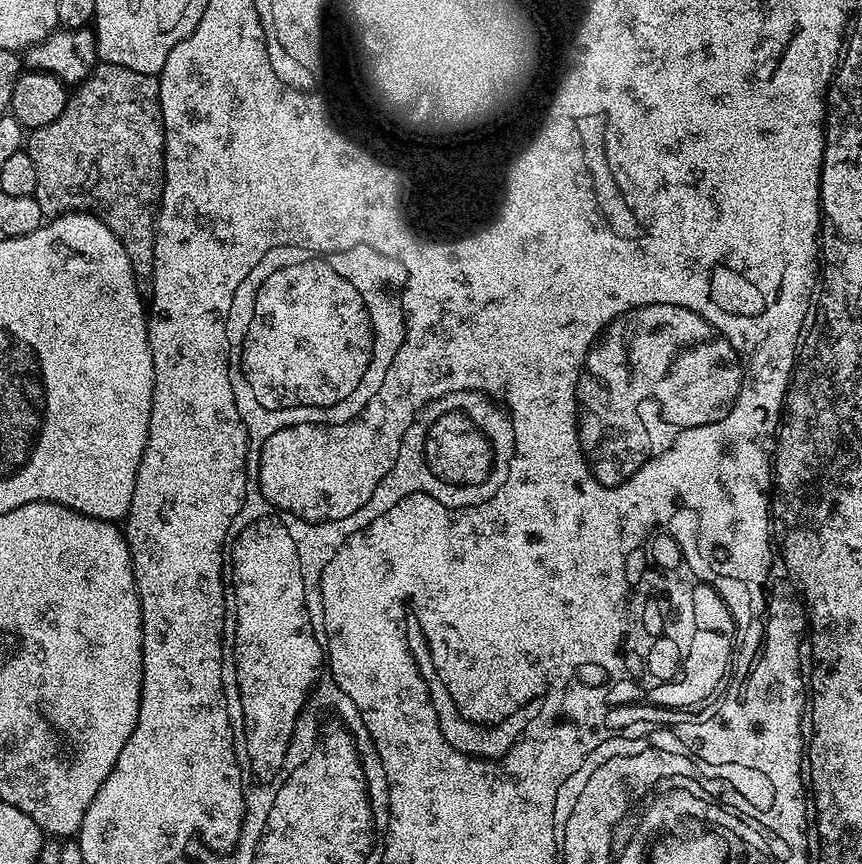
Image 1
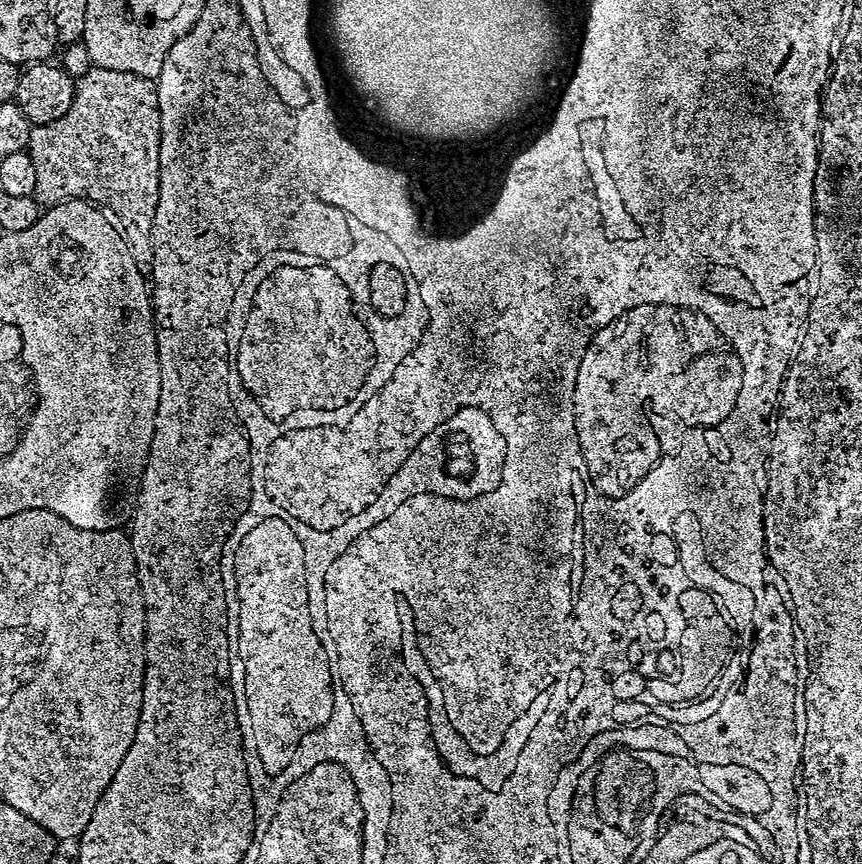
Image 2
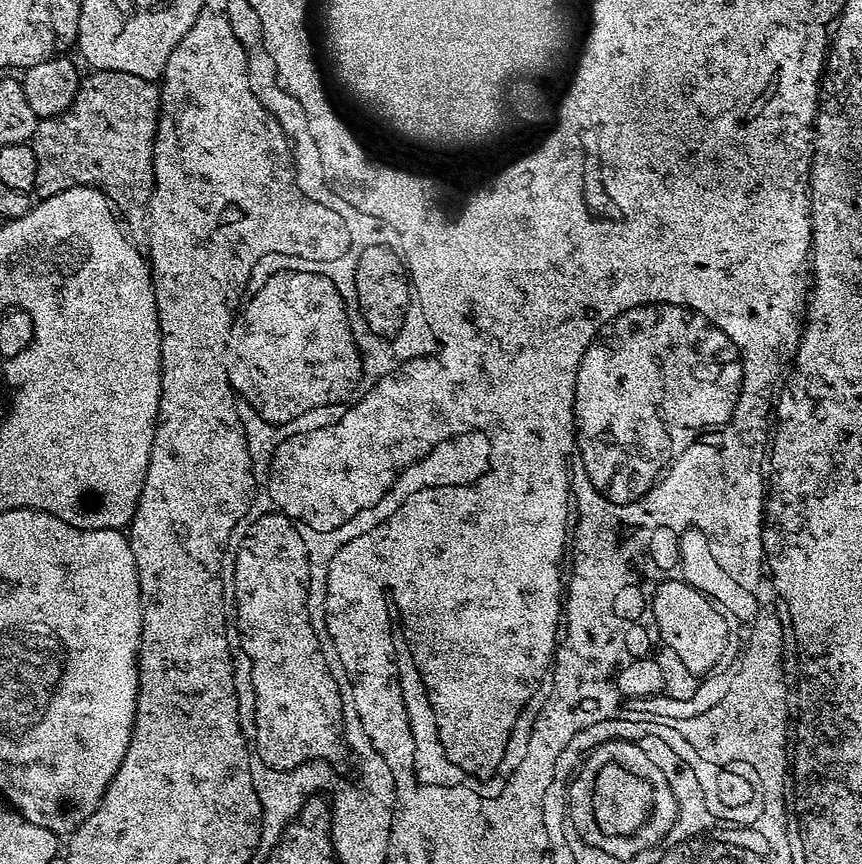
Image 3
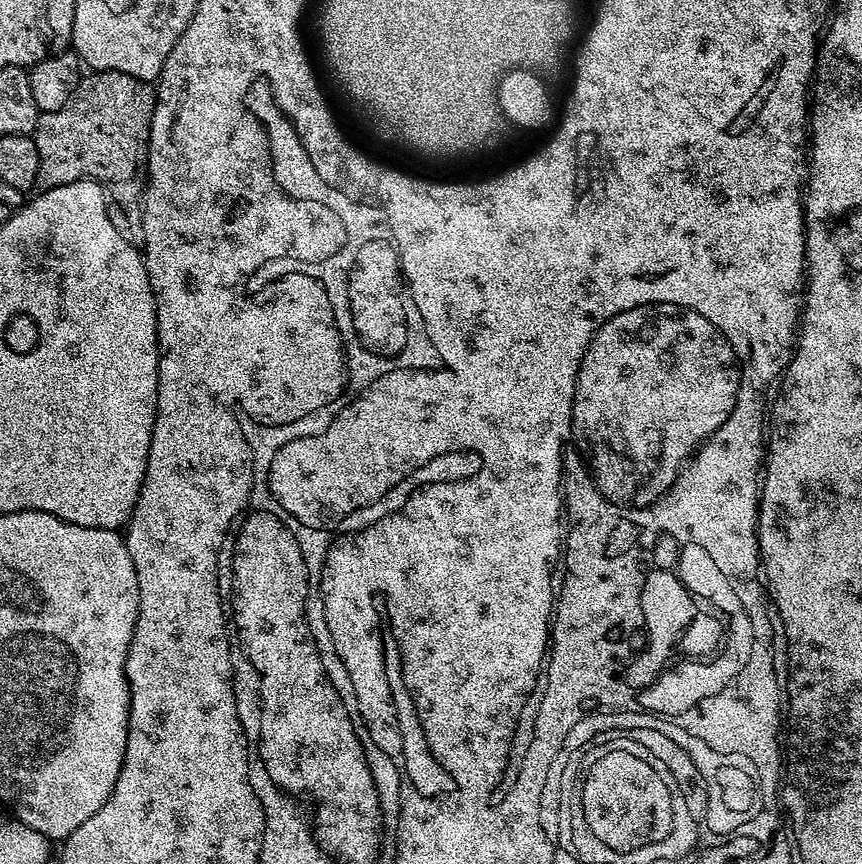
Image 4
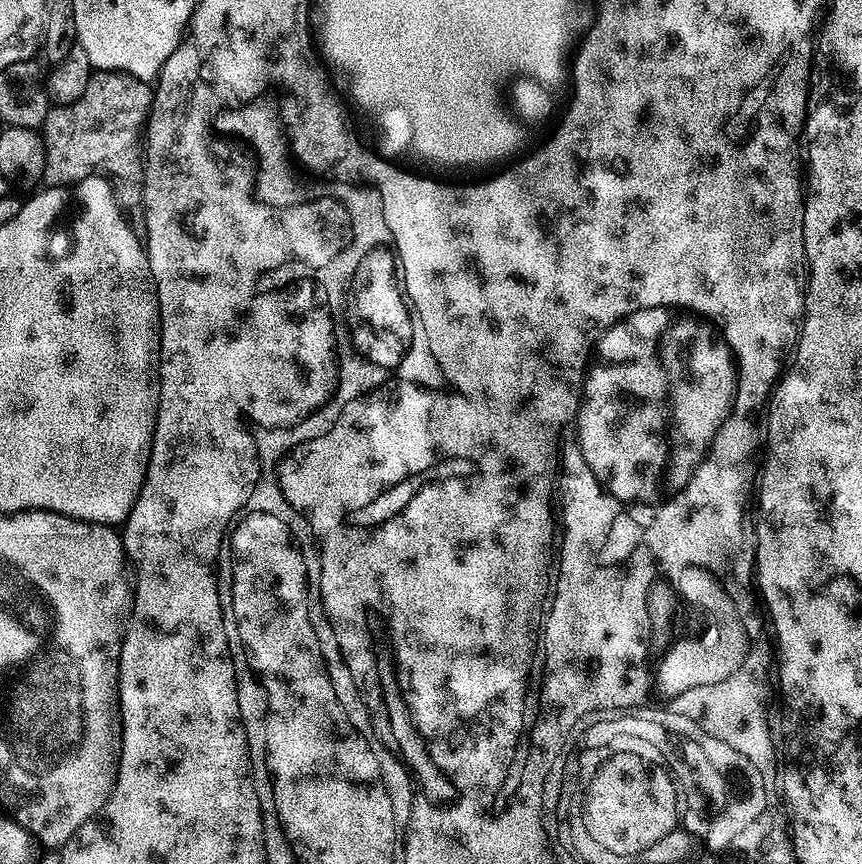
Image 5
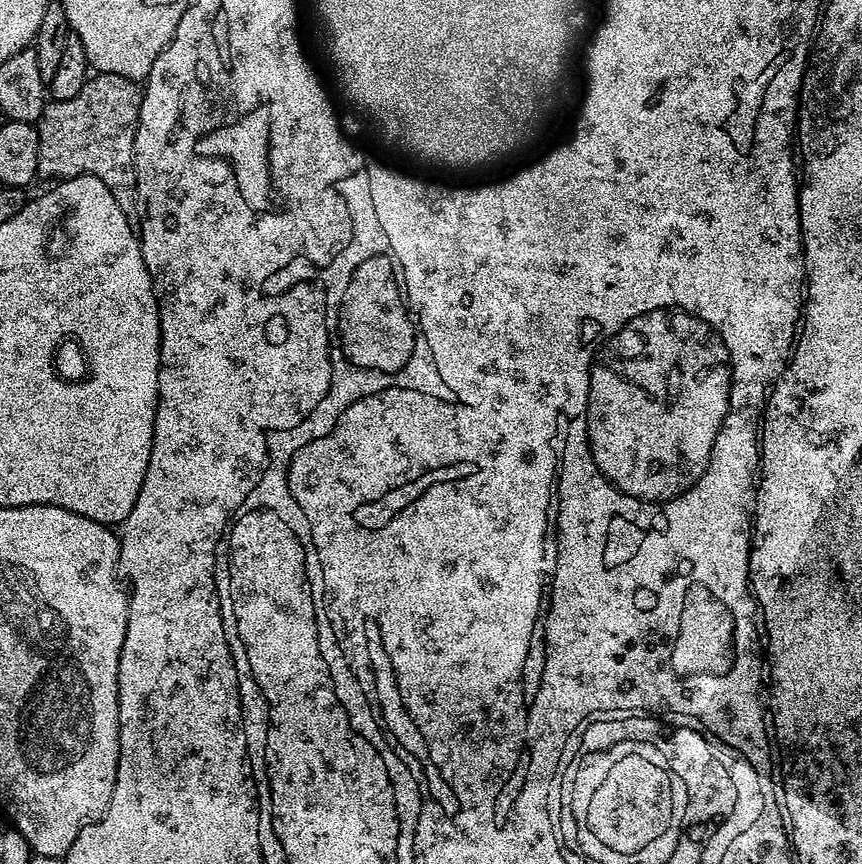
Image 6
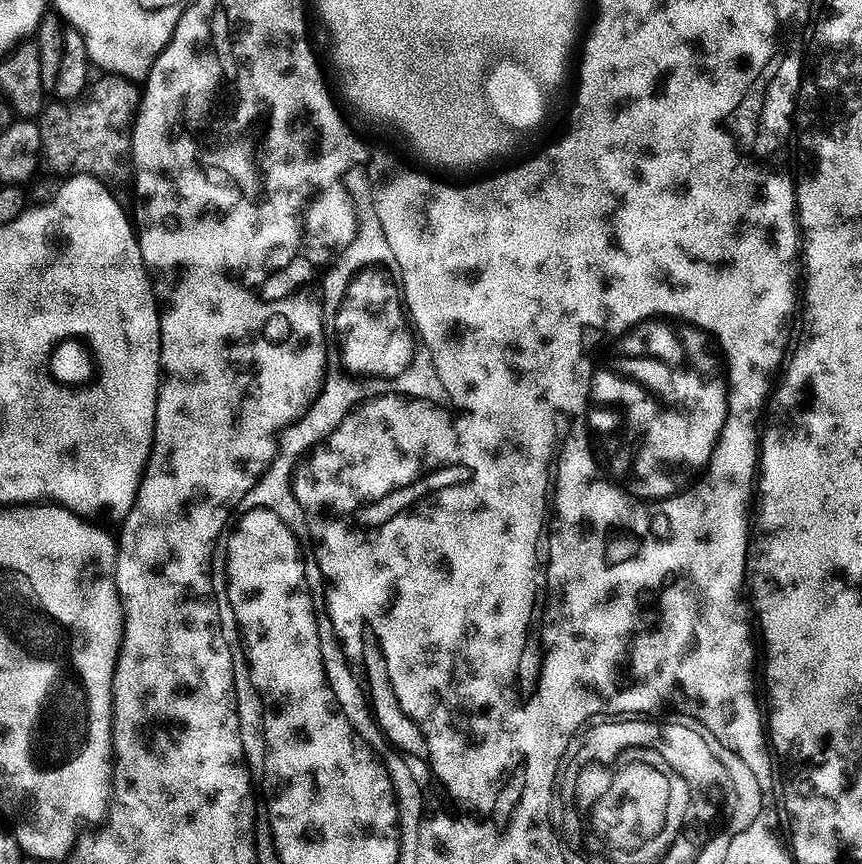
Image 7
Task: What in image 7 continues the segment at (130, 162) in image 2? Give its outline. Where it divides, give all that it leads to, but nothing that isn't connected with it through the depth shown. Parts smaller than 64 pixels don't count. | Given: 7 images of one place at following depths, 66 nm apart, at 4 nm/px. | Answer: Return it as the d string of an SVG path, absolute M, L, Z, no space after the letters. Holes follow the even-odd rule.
M100 74L89 83L88 87L84 89L84 93L82 93L78 98L74 98L73 100L67 102L52 102L47 105L41 111L38 117L38 123L40 126L40 151L42 153L42 160L45 165L49 164L50 167L53 168L51 171L53 173L56 172L64 172L63 174L79 174L81 176L93 176L94 178L98 178L99 180L104 181L105 184L109 186L117 186L116 184L120 184L124 179L129 179L130 176L130 160L129 160L129 152L132 147L132 122L136 118L136 110L140 107L140 94L141 89L137 87L133 81L126 79L125 76L114 76L111 74Z

